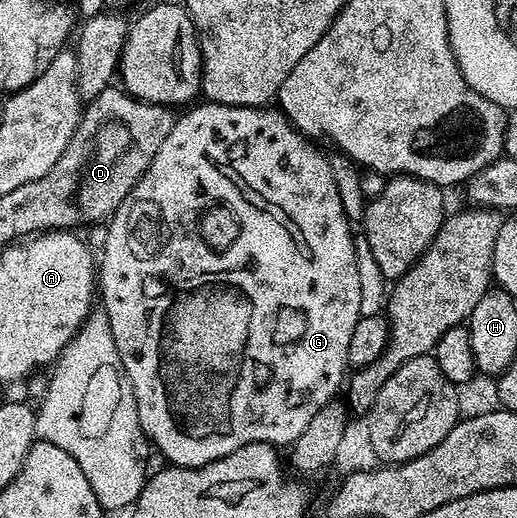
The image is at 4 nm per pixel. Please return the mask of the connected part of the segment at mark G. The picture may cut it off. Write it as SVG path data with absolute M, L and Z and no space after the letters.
M199 102L199 103L196 103L196 104L195 104L195 105L194 105L194 107L195 107L195 106L196 106L196 108L195 108L195 109L193 109L193 110L192 110L192 112L191 112L191 113L189 113L189 114L188 114L188 116L182 116L182 115L180 115L180 116L179 116L179 117L178 117L178 119L176 119L176 122L175 122L175 124L174 124L174 126L172 126L172 128L171 128L171 129L170 129L170 130L169 130L169 134L168 134L168 135L166 135L166 137L165 137L165 140L164 140L164 142L162 142L162 144L161 144L161 146L160 146L160 149L159 149L159 150L157 150L157 152L156 152L156 153L155 153L155 155L153 155L153 158L152 158L152 162L151 162L151 163L149 163L149 166L148 166L148 169L147 169L147 170L145 170L145 172L144 172L144 174L143 174L143 176L142 176L142 177L141 177L141 178L140 178L140 180L139 180L139 181L138 181L138 182L137 182L137 184L136 184L136 185L135 185L135 186L133 186L133 188L132 188L132 192L131 192L131 193L130 193L130 194L128 194L128 196L127 196L127 197L126 197L126 198L124 198L124 201L123 201L123 202L121 202L121 204L120 204L120 206L119 206L119 208L118 208L118 209L116 209L116 211L115 211L115 212L114 212L114 213L112 213L112 214L111 214L111 215L110 215L110 217L109 217L109 223L108 223L108 224L107 224L107 225L109 225L109 224L111 224L111 225L109 225L109 226L108 226L108 228L107 228L107 241L105 241L105 242L104 242L104 244L103 244L103 260L102 260L102 256L101 256L101 263L100 263L100 264L99 264L99 265L98 265L98 268L97 268L97 280L98 280L98 283L99 283L99 284L100 284L100 285L101 285L101 308L102 308L102 311L104 311L104 312L106 312L106 314L107 314L107 317L108 317L108 318L109 318L109 326L110 326L110 327L111 327L111 329L112 329L112 330L113 330L113 342L114 342L114 343L115 343L115 345L116 345L116 346L117 346L117 354L118 354L118 355L119 355L119 357L120 357L120 358L121 358L121 362L122 362L122 363L123 363L123 372L124 372L124 373L125 373L125 374L126 374L126 376L127 376L127 381L128 381L128 382L130 382L130 384L131 384L131 385L132 385L132 386L133 386L133 398L137 398L137 418L141 418L141 430L142 430L142 431L143 431L143 432L144 432L144 433L145 433L145 435L147 435L147 439L148 439L148 441L150 441L150 443L151 443L151 444L152 444L152 445L153 445L153 448L154 448L154 451L155 451L155 448L156 448L156 450L157 450L157 451L159 451L159 452L160 452L160 454L161 454L161 455L163 455L163 456L164 456L164 458L165 458L165 459L167 459L167 460L164 460L164 461L166 461L166 463L167 463L167 464L168 464L168 465L171 465L171 466L174 466L174 467L177 467L177 468L196 468L196 467L197 467L197 466L205 466L205 465L206 465L206 464L208 464L208 463L209 463L209 462L213 462L213 461L214 461L214 460L216 460L216 459L217 459L217 458L225 458L225 454L233 454L233 450L241 450L241 446L245 446L245 445L246 445L246 444L273 444L273 445L276 445L276 446L282 446L282 444L284 444L284 446L290 446L290 445L292 445L292 444L294 444L294 442L295 442L295 440L296 440L296 439L297 439L297 438L301 438L301 434L305 434L305 426L309 426L309 422L310 422L310 421L311 421L311 419L313 419L313 414L317 414L317 410L321 410L321 406L325 406L325 405L326 405L326 404L327 404L327 403L328 403L328 402L330 402L330 401L331 401L331 400L334 400L334 399L336 399L336 396L337 396L337 393L335 393L335 391L337 391L337 390L338 390L338 388L339 388L339 391L340 391L340 388L341 388L341 385L342 385L342 384L343 384L343 383L344 383L344 380L345 380L345 373L346 373L346 372L347 372L347 371L348 371L348 368L349 368L349 365L348 365L348 362L347 362L347 355L348 355L348 354L349 354L349 337L351 337L351 335L352 335L352 334L353 334L353 326L357 326L357 322L358 322L358 321L359 321L359 317L360 317L360 314L359 314L359 311L360 311L360 310L361 310L361 282L360 282L360 280L359 280L359 277L358 277L358 275L357 275L357 258L356 258L356 257L355 257L355 242L356 242L356 237L355 237L355 236L354 236L354 235L352 235L352 236L351 236L351 228L353 228L353 224L352 224L352 221L350 221L350 220L348 220L348 219L347 219L347 215L346 215L346 214L345 214L345 210L344 210L344 209L343 209L343 207L342 207L342 206L341 206L341 198L340 198L340 197L339 197L339 195L338 195L338 194L337 194L337 182L333 182L333 170L332 170L332 169L331 169L331 162L330 162L330 159L328 159L328 157L327 157L327 156L326 156L326 155L325 155L325 156L324 156L324 157L323 157L323 152L322 152L322 150L321 150L321 149L319 149L319 148L314 148L314 146L313 146L313 145L311 145L311 144L314 144L314 143L312 143L312 141L311 141L311 140L310 140L310 139L308 139L308 137L306 137L306 136L304 136L304 135L303 135L303 133L301 133L301 132L299 132L299 131L297 131L297 130L296 130L296 129L295 129L295 128L294 128L294 127L293 127L293 125L291 125L291 122L290 122L290 120L288 120L288 119L287 119L287 117L286 117L286 116L284 116L284 115L283 115L283 113L282 113L282 112L280 112L280 111L278 111L278 110L276 110L276 109L275 109L275 108L274 108L274 107L271 107L271 106L264 106L264 107L261 107L261 108L242 108L242 107L241 107L241 106L229 106L229 105L228 105L228 104L213 104L213 103L210 103L210 102Z

